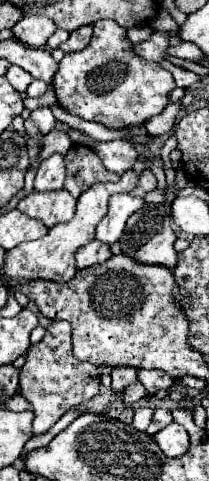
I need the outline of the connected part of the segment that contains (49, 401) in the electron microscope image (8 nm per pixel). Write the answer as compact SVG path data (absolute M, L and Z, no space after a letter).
M54 320L48 326L46 336L38 344L32 344L28 348L26 362L24 362L22 370L20 370L20 394L32 404L32 410L34 410L32 434L34 436L46 434L60 420L60 416L64 412L68 412L70 408L74 408L74 406L78 406L78 404L82 404L86 400L92 400L98 392L100 392L100 372L98 372L98 366L74 358L74 354L72 354L72 326L66 320Z

